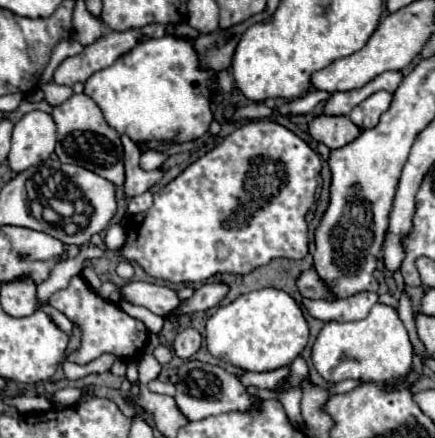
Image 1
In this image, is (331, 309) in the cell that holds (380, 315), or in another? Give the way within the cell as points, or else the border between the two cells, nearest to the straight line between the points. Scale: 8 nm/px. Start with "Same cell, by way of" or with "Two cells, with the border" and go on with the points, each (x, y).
Two cells, with the border (325, 323), (350, 322), (355, 320), (362, 320), (363, 318), (366, 318), (369, 315), (371, 308), (378, 302)

